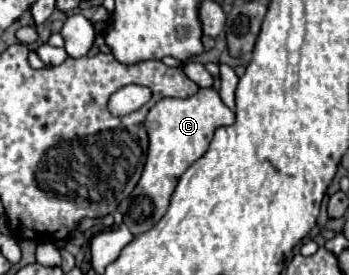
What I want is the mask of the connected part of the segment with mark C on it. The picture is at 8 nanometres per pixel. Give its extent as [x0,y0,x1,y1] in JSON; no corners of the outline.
[120,89,234,235]

